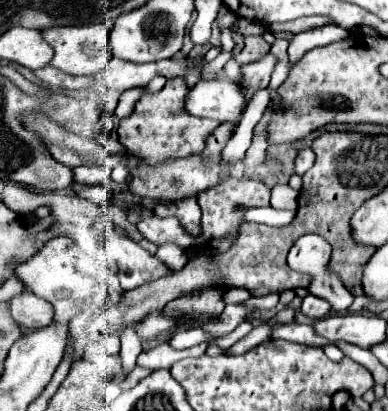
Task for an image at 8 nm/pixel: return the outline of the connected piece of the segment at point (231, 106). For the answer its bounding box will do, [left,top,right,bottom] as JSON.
[184,16,246,122]

